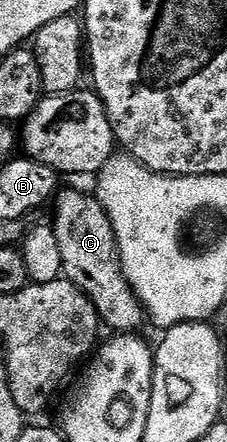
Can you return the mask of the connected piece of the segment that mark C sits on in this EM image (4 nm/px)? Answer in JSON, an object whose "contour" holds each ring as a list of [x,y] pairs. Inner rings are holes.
{"contour":[[[65,187],[55,197],[56,221],[50,226],[58,238],[58,250],[62,250],[62,276],[90,298],[101,321],[116,334],[136,334],[146,324],[144,305],[134,294],[130,282],[120,265],[120,251],[114,234],[114,226],[95,195]]]}

